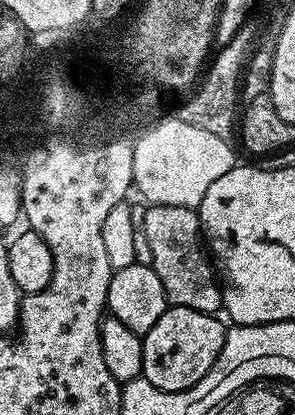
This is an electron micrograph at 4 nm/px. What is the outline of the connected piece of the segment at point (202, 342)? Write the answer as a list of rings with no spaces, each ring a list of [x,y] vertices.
[[[169,306],[162,318],[154,322],[150,331],[143,333],[144,371],[143,379],[148,380],[163,392],[185,392],[208,373],[224,345],[226,324],[215,315]]]

